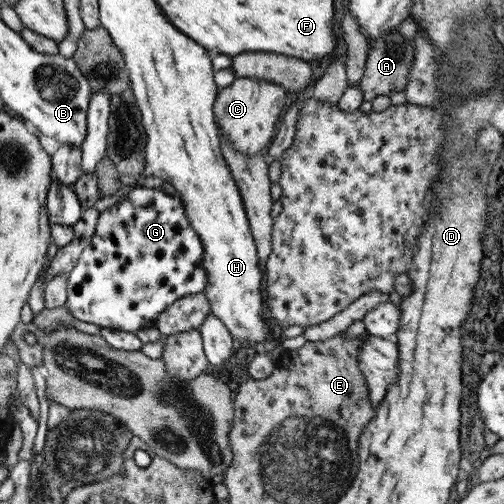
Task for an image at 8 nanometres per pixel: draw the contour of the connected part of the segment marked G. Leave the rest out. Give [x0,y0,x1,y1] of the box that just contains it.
[64,183,206,333]

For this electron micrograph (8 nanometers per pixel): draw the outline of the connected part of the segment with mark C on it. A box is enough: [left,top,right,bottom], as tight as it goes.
[212,78,291,154]

